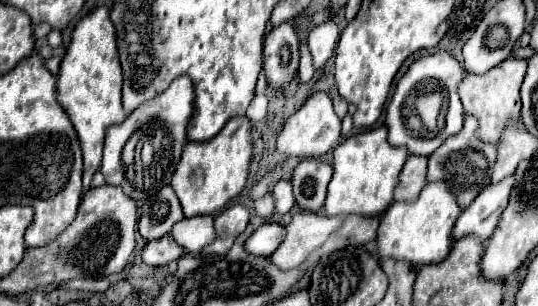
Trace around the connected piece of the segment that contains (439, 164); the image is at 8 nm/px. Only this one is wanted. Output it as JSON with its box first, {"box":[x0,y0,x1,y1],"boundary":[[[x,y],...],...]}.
{"box":[427,116,495,208],"boundary":[[[465,116],[465,124],[463,124],[461,132],[453,134],[453,138],[449,138],[449,142],[445,142],[445,146],[441,146],[441,150],[435,150],[429,156],[427,182],[435,182],[435,180],[445,182],[449,186],[449,190],[455,194],[457,204],[461,208],[467,208],[477,198],[477,194],[491,184],[491,172],[493,172],[493,164],[495,164],[493,144],[481,142],[473,134],[475,128],[477,128],[477,120],[473,116]]]}

